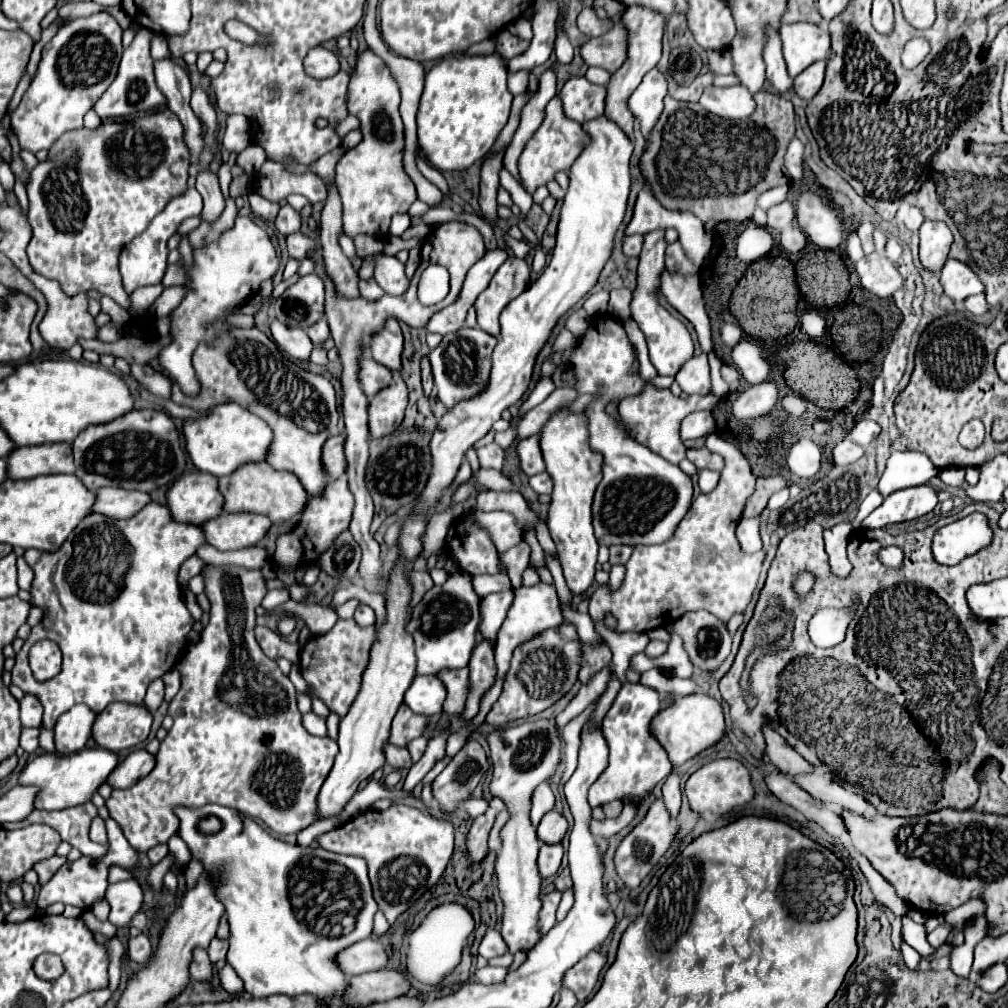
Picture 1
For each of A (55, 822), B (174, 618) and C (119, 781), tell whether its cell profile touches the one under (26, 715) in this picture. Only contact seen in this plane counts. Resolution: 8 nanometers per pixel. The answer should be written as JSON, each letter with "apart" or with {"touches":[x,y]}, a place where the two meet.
{"A":"apart","B":{"touches":[39,703]},"C":"apart"}

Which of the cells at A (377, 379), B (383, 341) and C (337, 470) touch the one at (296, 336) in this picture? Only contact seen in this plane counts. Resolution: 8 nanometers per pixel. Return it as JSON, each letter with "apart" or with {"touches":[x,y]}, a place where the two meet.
{"A":"apart","B":"apart","C":"apart"}

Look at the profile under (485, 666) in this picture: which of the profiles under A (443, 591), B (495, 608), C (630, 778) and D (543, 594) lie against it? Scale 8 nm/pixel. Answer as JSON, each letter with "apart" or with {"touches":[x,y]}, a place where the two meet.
{"A":{"touches":[470,657]},"B":{"touches":[489,642]},"C":"apart","D":{"touches":[490,687]}}

